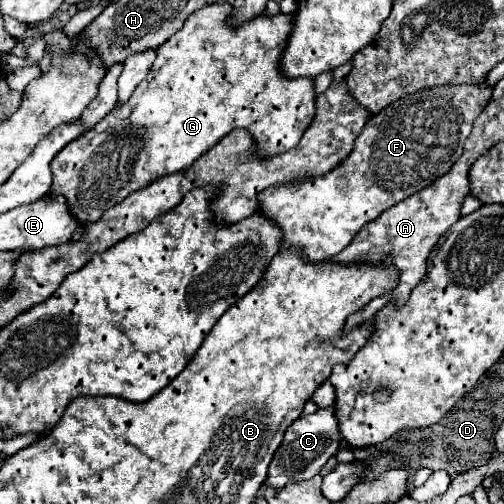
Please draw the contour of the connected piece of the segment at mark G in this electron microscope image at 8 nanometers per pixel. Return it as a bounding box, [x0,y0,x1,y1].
[46,1,316,225]

